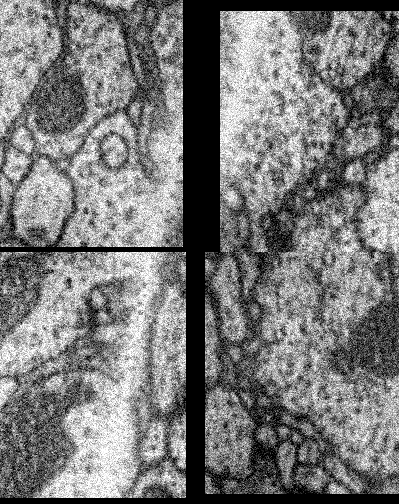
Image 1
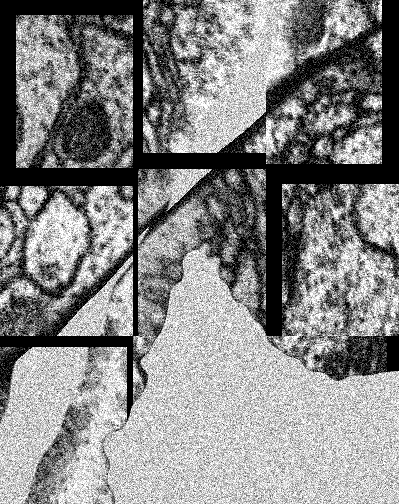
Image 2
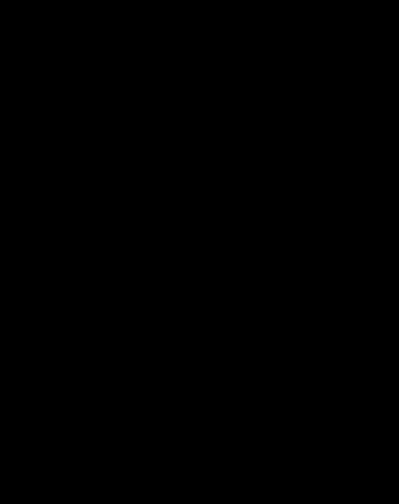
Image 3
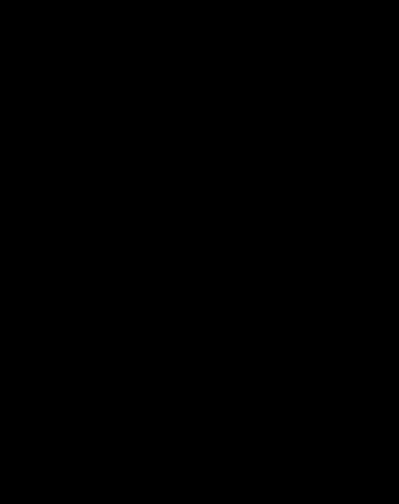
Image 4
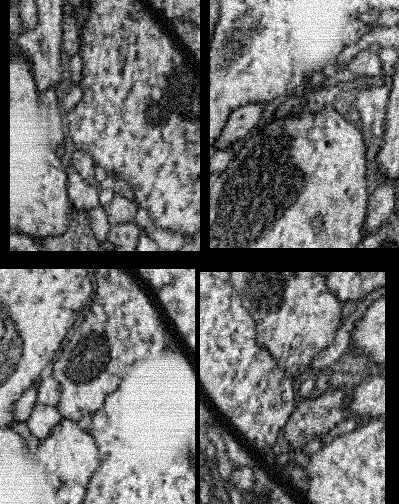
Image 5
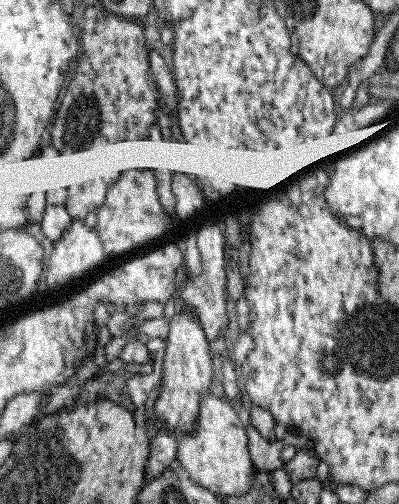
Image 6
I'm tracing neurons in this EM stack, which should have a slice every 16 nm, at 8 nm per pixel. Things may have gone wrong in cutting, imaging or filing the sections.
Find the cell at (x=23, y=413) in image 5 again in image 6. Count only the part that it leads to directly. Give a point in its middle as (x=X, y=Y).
(x=38, y=203)

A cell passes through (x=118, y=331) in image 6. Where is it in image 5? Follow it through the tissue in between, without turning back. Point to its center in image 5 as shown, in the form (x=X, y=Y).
(x=354, y=32)

